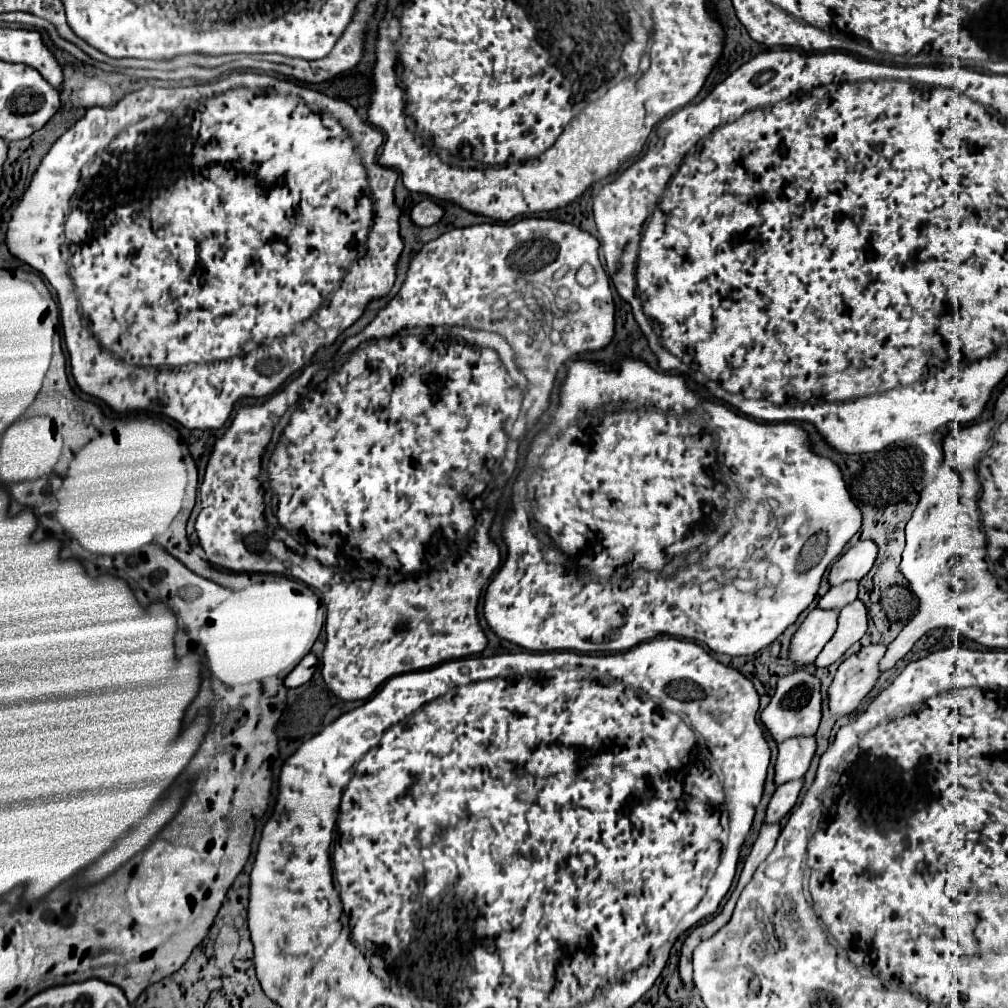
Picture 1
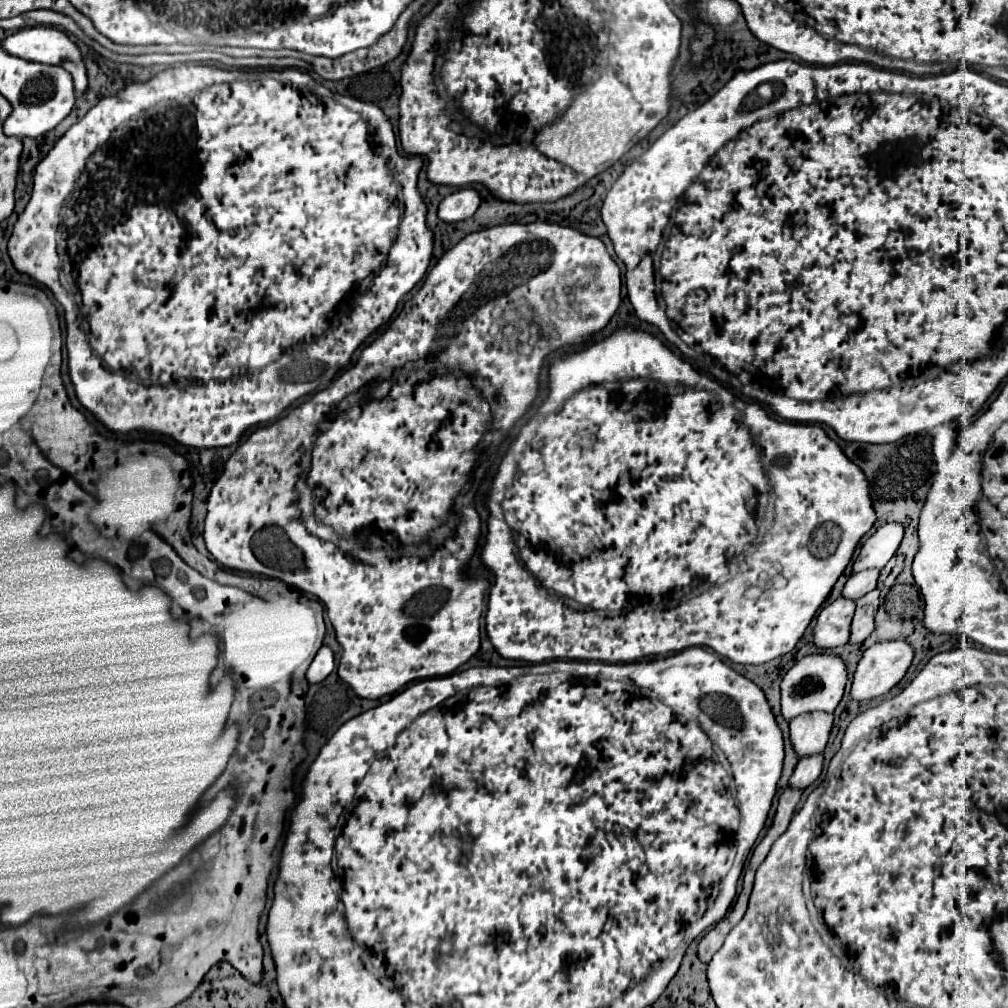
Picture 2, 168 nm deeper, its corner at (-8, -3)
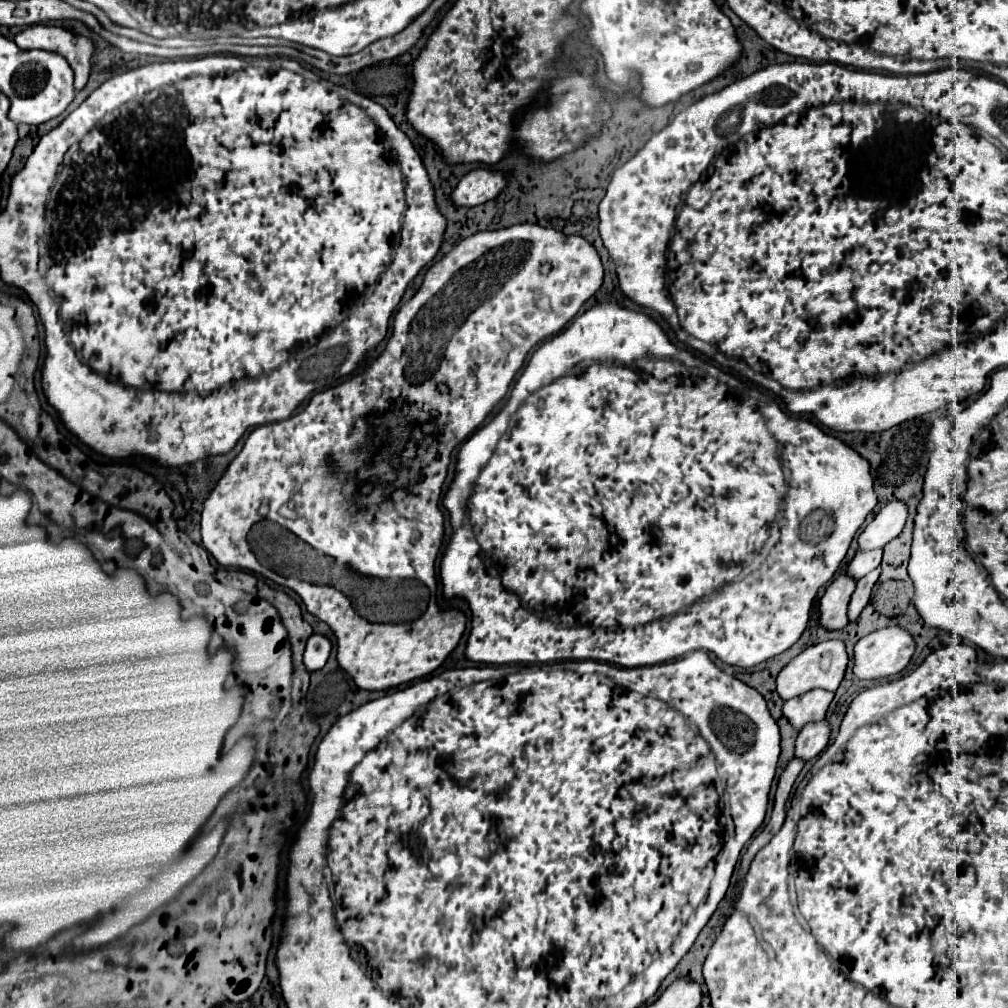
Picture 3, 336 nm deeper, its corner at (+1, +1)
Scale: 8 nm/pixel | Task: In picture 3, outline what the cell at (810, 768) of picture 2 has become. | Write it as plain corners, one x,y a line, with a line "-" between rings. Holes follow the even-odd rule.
826,721
806,725
798,733
798,739
796,739
796,753
794,753
796,759
810,761
810,759
818,757
822,753
822,749
826,747
828,737
830,737
830,727

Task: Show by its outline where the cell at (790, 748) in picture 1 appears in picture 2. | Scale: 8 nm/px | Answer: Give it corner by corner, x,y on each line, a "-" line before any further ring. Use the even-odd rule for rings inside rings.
801,713
789,721
789,727
791,741
799,757
821,753
833,727
833,713

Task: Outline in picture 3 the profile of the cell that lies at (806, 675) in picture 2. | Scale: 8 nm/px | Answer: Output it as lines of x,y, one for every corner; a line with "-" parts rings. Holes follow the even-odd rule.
824,641
818,645
812,645
804,649
800,655
796,655
776,677
776,691
782,697
782,701
788,701
792,697
800,697
812,689
824,689
824,691
836,691
844,671
848,665
848,655
842,641

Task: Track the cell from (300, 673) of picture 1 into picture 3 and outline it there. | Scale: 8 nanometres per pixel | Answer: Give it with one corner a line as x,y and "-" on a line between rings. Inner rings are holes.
312,635
306,643
306,651
304,651
304,667
312,673
318,671
326,665
328,655
330,655
330,641
324,635

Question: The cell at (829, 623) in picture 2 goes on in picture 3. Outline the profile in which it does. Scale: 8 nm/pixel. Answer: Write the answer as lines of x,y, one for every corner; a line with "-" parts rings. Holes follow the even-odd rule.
840,575
836,577
826,593
820,597
820,627
826,631
838,631
844,629
848,625
848,617
846,617
846,609
848,609
848,601
850,595
856,587
856,581

